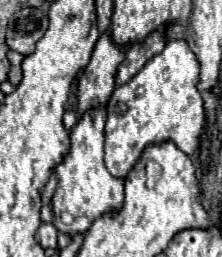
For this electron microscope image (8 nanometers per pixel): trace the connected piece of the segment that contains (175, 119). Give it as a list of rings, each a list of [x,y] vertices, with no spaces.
[[[172,40],[166,44],[166,48],[154,56],[152,60],[146,62],[146,66],[124,86],[118,86],[106,106],[106,128],[104,128],[104,162],[106,168],[112,176],[126,180],[128,174],[134,170],[138,164],[142,152],[152,146],[152,144],[162,144],[162,142],[174,142],[186,156],[196,154],[200,148],[200,132],[204,126],[204,108],[202,108],[202,98],[196,88],[198,82],[198,60],[190,52],[188,44],[184,40]]]

